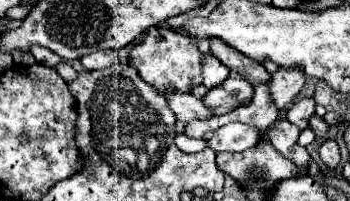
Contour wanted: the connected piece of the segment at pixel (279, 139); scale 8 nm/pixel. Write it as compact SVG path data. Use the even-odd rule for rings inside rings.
M282 118L274 128L268 130L270 134L270 142L272 146L290 162L294 162L294 166L302 166L302 170L310 168L310 154L306 148L298 146L296 140L300 136L300 130L290 124L286 118Z

